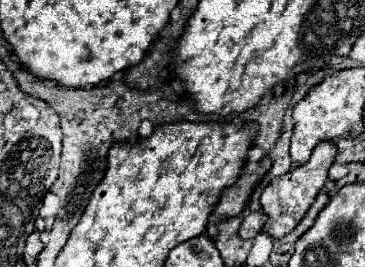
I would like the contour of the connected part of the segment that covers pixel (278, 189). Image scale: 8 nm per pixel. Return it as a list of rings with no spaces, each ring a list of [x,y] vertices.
[[[321,141],[321,145],[317,145],[313,149],[313,155],[305,165],[295,165],[285,175],[271,179],[271,183],[265,187],[265,191],[261,195],[263,213],[269,217],[265,223],[265,229],[263,229],[265,233],[269,233],[273,239],[281,239],[297,225],[297,221],[305,215],[305,211],[315,201],[315,195],[327,181],[327,173],[335,161],[335,155],[337,155],[337,145],[333,141]]]

